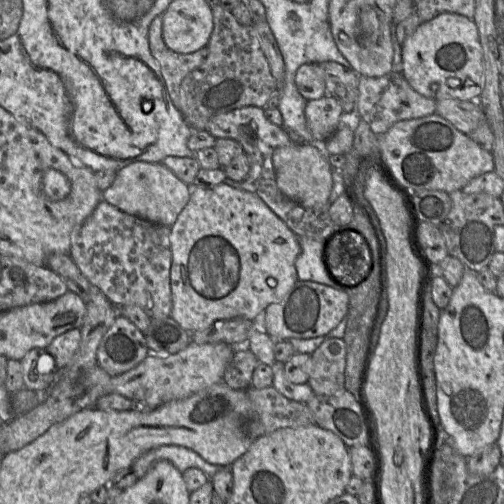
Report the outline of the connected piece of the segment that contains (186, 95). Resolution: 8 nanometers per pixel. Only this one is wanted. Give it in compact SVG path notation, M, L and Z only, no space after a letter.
M220 4L211 7L213 31L205 61L181 83L181 114L193 131L203 131L216 115L246 106L264 107L277 82L252 25L241 25L231 11Z

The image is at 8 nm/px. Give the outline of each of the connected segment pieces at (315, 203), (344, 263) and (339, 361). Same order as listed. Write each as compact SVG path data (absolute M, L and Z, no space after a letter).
M303 143L276 148L272 162L275 171L276 184L282 194L304 208L322 207L329 202L333 186L332 166L320 149Z
M346 232L336 236L327 250L332 273L344 284L358 287L372 271L372 256L364 235Z
M342 338L325 340L312 354L313 370L308 384L316 395L333 396L345 391L346 344Z

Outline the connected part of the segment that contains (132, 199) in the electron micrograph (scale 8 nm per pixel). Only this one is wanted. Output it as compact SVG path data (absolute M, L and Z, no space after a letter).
M134 162L117 171L113 184L102 192L102 200L119 210L171 228L190 199L191 186L162 163Z

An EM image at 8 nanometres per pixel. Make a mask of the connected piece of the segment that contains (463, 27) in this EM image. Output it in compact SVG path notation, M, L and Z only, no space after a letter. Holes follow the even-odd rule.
M456 13L439 14L421 23L404 41L401 49L402 74L417 93L435 101L443 99L479 101L484 85L483 51L478 28L473 19ZM448 78L459 79L460 86L449 87L446 83ZM467 79L473 81L473 85L465 85Z

